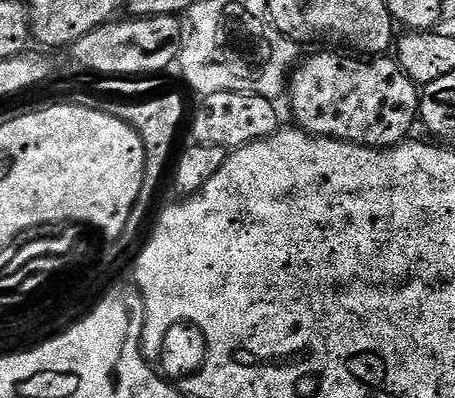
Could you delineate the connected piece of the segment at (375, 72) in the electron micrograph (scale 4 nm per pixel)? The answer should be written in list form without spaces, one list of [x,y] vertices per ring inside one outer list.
[[[314,51],[310,58],[303,60],[293,70],[288,81],[290,109],[294,112],[293,124],[314,137],[327,137],[337,141],[347,141],[353,145],[363,145],[373,149],[387,149],[401,145],[411,136],[410,128],[419,120],[419,86],[390,55],[374,55],[363,59],[358,55],[347,55],[342,51]]]

